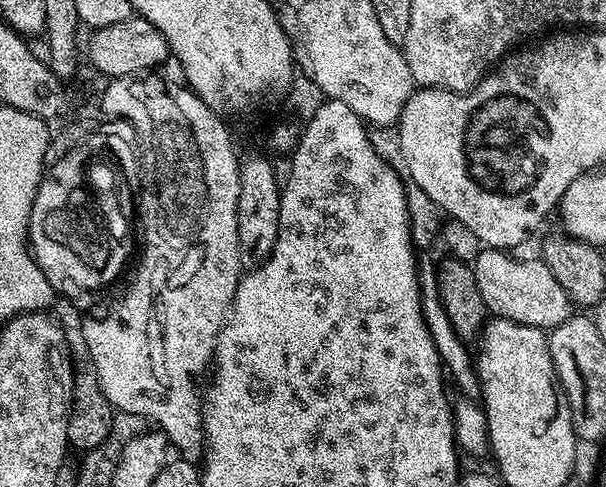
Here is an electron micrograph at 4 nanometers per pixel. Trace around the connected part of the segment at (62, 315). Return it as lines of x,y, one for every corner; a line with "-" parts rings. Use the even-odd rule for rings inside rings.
66,297
56,298
53,304
53,315
67,335
67,345
71,348
75,373
71,416
67,422
67,442
74,450
76,447
79,453
86,453
97,449
97,445
101,445
101,441
105,441
105,437
109,437
113,408
99,384
97,369
93,365
91,354
89,353
89,345
85,345
85,337
83,336
84,316
82,314
79,315
79,311
75,307
78,306

